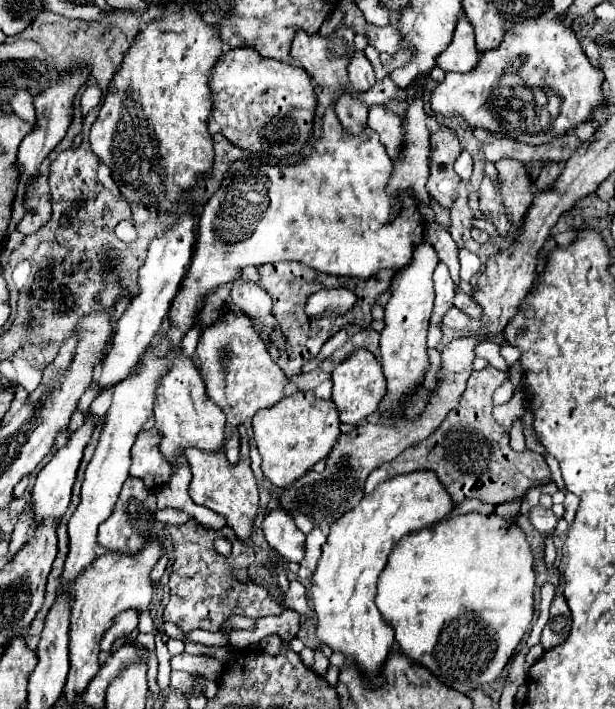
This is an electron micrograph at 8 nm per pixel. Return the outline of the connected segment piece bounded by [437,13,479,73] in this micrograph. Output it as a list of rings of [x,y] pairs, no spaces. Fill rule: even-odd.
[[[465,13],[459,15],[455,33],[453,33],[453,41],[451,45],[437,57],[437,65],[443,71],[459,71],[459,73],[467,73],[471,71],[479,61],[479,51],[475,47],[475,35],[473,35],[473,27],[467,19]]]

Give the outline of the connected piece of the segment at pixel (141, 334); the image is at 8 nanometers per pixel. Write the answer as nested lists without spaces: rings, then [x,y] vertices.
[[[185,211],[167,233],[161,233],[159,237],[155,237],[149,243],[147,259],[145,259],[143,267],[139,269],[139,293],[129,301],[125,313],[119,317],[111,349],[101,365],[101,373],[97,379],[101,393],[115,387],[117,383],[127,379],[129,375],[133,375],[143,353],[153,343],[155,335],[159,333],[161,323],[171,307],[171,301],[175,299],[175,295],[181,287],[181,281],[185,277],[185,271],[191,263],[191,255],[193,255],[193,247],[195,247],[195,233],[193,231],[195,231],[193,211]]]

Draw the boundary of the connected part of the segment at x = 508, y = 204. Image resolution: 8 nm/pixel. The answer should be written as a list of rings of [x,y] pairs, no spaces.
[[[501,159],[495,163],[497,175],[501,179],[501,201],[505,205],[507,219],[515,225],[523,225],[523,217],[533,201],[535,187],[531,187],[531,179],[521,161]]]

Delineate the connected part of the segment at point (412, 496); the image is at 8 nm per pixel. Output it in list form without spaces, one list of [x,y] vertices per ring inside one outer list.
[[[413,471],[383,481],[353,511],[347,511],[331,525],[311,583],[317,639],[333,651],[343,653],[349,661],[355,661],[365,673],[369,687],[381,687],[385,683],[379,671],[395,643],[393,627],[385,623],[375,607],[377,577],[387,563],[387,555],[403,535],[441,521],[453,507],[453,499],[433,471]]]

